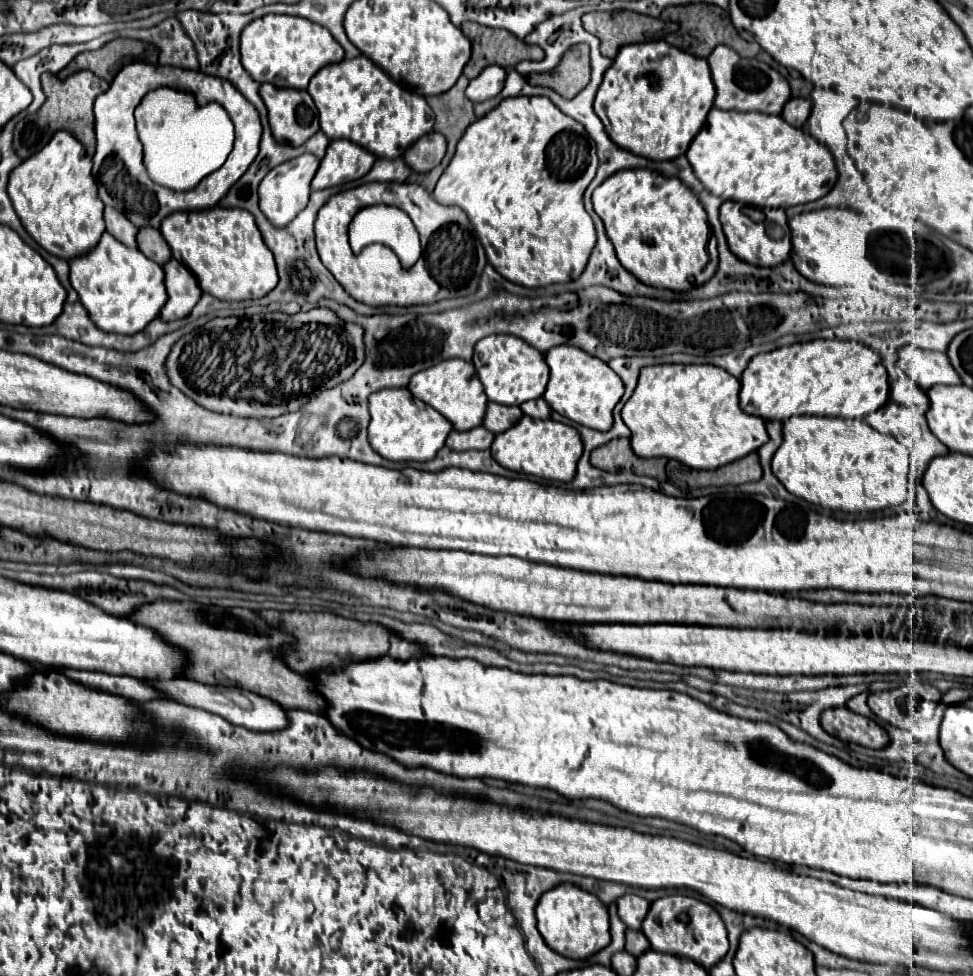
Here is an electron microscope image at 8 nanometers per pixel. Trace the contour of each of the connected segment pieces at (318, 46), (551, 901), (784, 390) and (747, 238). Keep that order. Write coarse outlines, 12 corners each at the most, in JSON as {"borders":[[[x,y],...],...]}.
{"borders":[[[265,15],[241,33],[259,83],[305,89],[343,61],[325,27]],[[561,883],[535,915],[545,943],[587,959],[611,941],[607,907]],[[855,341],[761,353],[741,409],[861,419],[889,401],[881,357]],[[723,201],[719,219],[739,259],[789,259],[785,209]]]}

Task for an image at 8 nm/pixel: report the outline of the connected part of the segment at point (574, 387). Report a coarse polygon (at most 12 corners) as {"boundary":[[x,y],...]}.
{"boundary":[[571,345],[545,353],[543,399],[589,429],[609,431],[623,383]]}

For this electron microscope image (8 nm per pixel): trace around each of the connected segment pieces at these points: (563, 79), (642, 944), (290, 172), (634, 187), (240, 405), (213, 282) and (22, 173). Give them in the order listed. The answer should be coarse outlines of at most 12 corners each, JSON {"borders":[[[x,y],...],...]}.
{"borders":[[[589,45],[565,51],[553,69],[561,97],[575,97],[589,83]],[[627,931],[625,951],[639,957],[649,945],[641,931]],[[311,153],[271,169],[259,207],[285,227],[309,201],[319,167]],[[649,169],[593,191],[617,259],[687,291],[717,269],[697,195]],[[327,307],[215,317],[173,387],[273,419],[351,379],[363,327]],[[179,211],[161,233],[205,293],[241,301],[279,281],[249,211]],[[67,131],[11,171],[25,231],[55,257],[105,231],[91,157]]]}

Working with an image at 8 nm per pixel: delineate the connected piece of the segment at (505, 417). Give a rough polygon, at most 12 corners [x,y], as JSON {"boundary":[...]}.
{"boundary":[[487,403],[483,425],[499,435],[523,417],[519,407]]}

